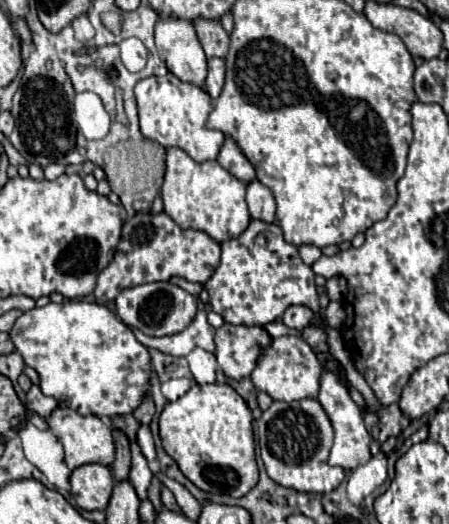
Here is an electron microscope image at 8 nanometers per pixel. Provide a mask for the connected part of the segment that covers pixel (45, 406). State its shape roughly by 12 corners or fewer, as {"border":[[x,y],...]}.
{"border":[[37,385],[27,393],[27,409],[49,419],[57,407]]}

